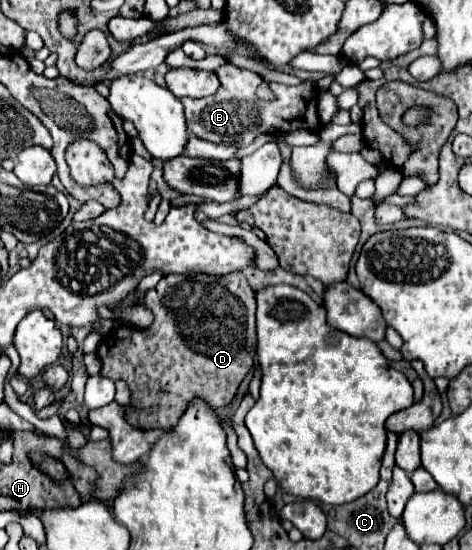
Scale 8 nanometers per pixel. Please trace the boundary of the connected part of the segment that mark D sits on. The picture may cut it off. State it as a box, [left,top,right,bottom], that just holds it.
[99,272,257,428]

